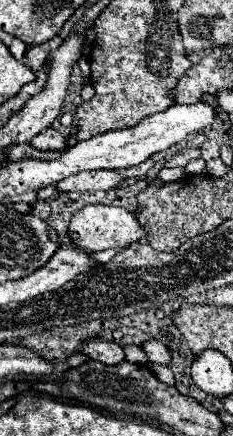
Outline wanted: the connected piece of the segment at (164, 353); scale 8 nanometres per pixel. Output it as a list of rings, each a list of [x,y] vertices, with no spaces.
[[[147,340],[141,350],[145,352],[147,360],[153,362],[153,364],[161,364],[161,366],[169,366],[171,362],[171,352],[165,344],[161,344],[159,340]]]

